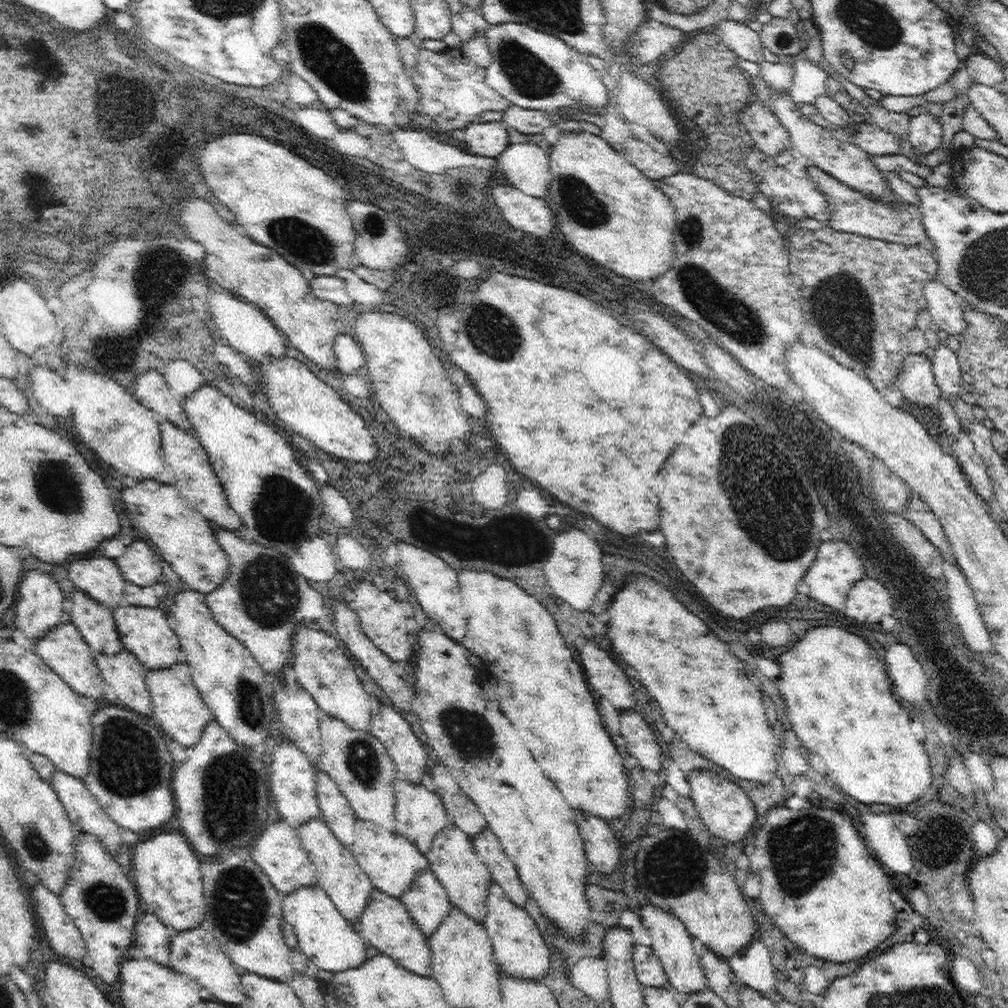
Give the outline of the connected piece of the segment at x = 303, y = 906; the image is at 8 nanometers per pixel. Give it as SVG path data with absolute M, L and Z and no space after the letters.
M322 889L299 891L290 897L283 898L281 911L294 927L298 939L298 950L308 956L322 972L338 973L354 970L368 962L367 946L360 933L342 918Z

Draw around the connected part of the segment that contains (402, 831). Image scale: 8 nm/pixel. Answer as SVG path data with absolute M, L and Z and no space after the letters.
M398 780L395 795L396 834L404 838L404 841L414 844L420 855L428 855L428 852L431 852L432 844L439 838L440 834L449 827L455 827L455 821L447 815L445 806L436 792L429 791L422 784L413 786L413 784Z

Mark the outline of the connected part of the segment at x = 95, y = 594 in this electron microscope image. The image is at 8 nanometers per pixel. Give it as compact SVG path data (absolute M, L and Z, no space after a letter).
M101 556L82 562L76 560L67 577L77 590L87 594L97 606L108 612L113 613L124 604L127 585L114 560Z

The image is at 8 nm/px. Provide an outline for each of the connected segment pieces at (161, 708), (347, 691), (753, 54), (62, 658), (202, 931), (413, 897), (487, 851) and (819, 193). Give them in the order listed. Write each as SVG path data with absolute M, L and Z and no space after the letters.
M176 663L170 670L148 671L146 682L156 705L151 723L168 739L176 740L188 749L196 746L202 740L206 728L215 722L215 718L213 712L204 704L187 663Z
M301 628L293 639L293 669L300 689L311 696L323 716L345 724L349 730L368 733L377 705L356 677L355 659L347 646L325 631Z
M724 20L717 25L716 32L720 35L722 42L738 55L738 58L758 66L766 62L761 38L748 27L748 22Z
M72 622L62 623L52 630L46 638L40 640L36 652L41 656L54 674L57 674L81 698L92 698L100 703L105 703L104 679L100 676L96 658L84 642L82 635Z
M203 927L192 928L180 932L171 938L169 967L196 982L201 988L206 988L212 999L232 1006L240 1006L246 1000L246 991L243 989L242 972L236 968L230 958L220 948L216 935Z
M431 870L422 872L417 882L400 898L408 918L421 936L429 940L453 911L446 892Z
M490 828L473 839L473 846L478 856L491 874L493 884L502 890L504 896L518 908L526 908L530 896L524 891L515 866L504 853L498 838Z
M758 148L750 154L748 168L756 170L758 174L762 174L762 177L764 177L760 192L770 200L775 213L782 214L783 217L793 220L804 216L806 218L815 218L824 226L830 224L832 216L836 214L836 205L834 205L832 197L822 189L820 183L812 182L810 174L805 178L794 176L787 168L778 168L774 159L766 157Z

